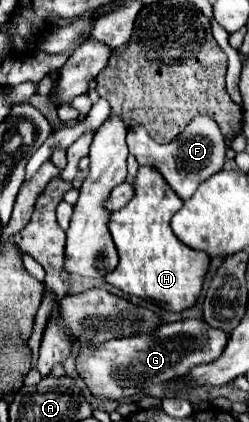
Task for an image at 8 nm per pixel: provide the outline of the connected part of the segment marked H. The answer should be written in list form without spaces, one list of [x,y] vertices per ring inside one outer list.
[[[141,167],[134,189],[135,199],[131,199],[125,209],[115,211],[109,221],[119,265],[113,273],[105,275],[105,281],[131,297],[153,301],[165,311],[181,313],[197,303],[211,259],[203,251],[185,247],[173,235],[169,219],[183,207],[183,201],[169,191],[169,185],[157,171]]]

